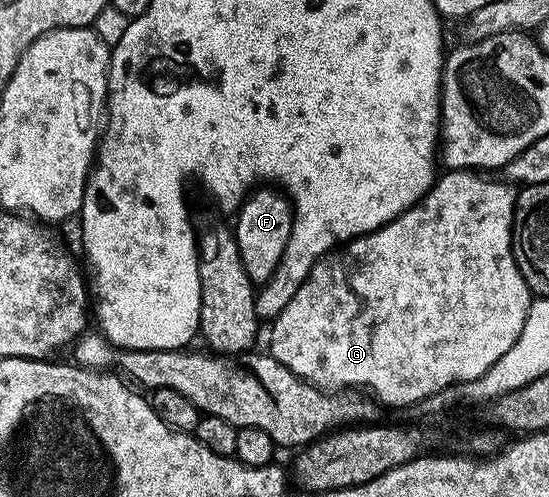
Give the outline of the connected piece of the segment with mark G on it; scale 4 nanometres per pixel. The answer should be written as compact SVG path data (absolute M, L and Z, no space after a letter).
M447 170L436 179L435 183L431 185L427 195L414 204L407 212L402 212L397 219L389 222L385 226L381 226L377 230L373 230L369 234L359 236L356 240L348 240L346 244L336 247L334 251L326 256L320 256L311 268L311 273L306 276L304 280L296 287L293 298L285 306L285 310L281 310L281 314L275 317L271 328L271 348L269 347L269 355L272 356L277 362L281 362L281 366L285 366L289 370L293 370L293 374L297 374L302 380L307 380L311 384L315 384L318 388L324 389L328 392L337 392L340 390L363 390L367 388L370 395L374 397L380 405L392 404L395 408L406 409L413 404L420 404L425 398L429 398L433 394L437 394L441 390L445 390L454 384L464 384L470 380L481 378L481 374L485 374L485 370L489 370L489 366L493 366L493 362L497 362L497 358L501 358L501 354L509 354L509 346L513 346L513 342L519 340L521 330L525 326L525 318L531 309L531 302L533 293L529 285L525 282L525 278L521 274L521 270L515 261L515 255L511 249L511 227L513 226L513 218L515 217L515 198L517 195L516 189L512 187L506 179L500 180L486 180L486 175L480 174L475 170Z

